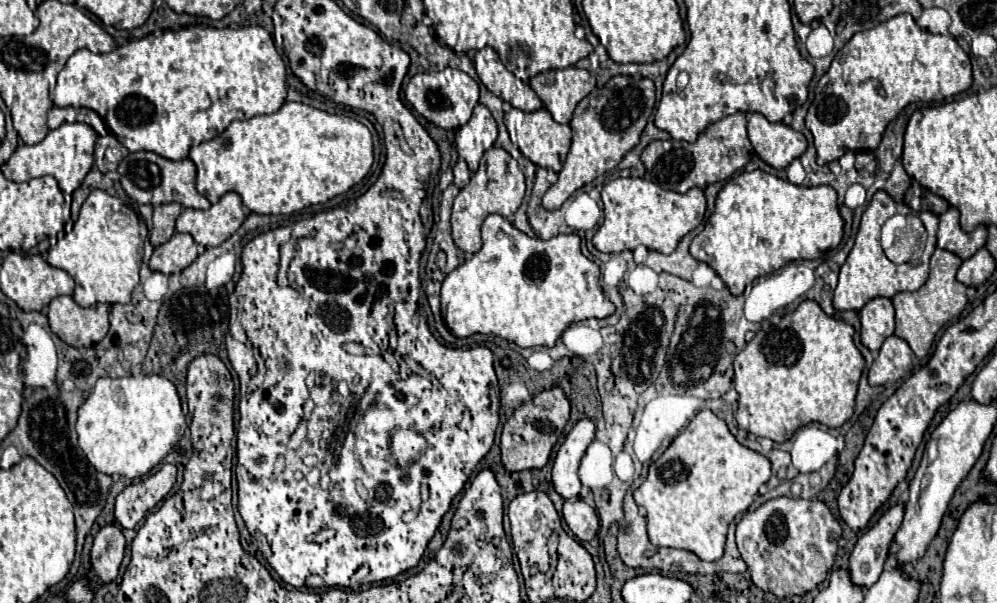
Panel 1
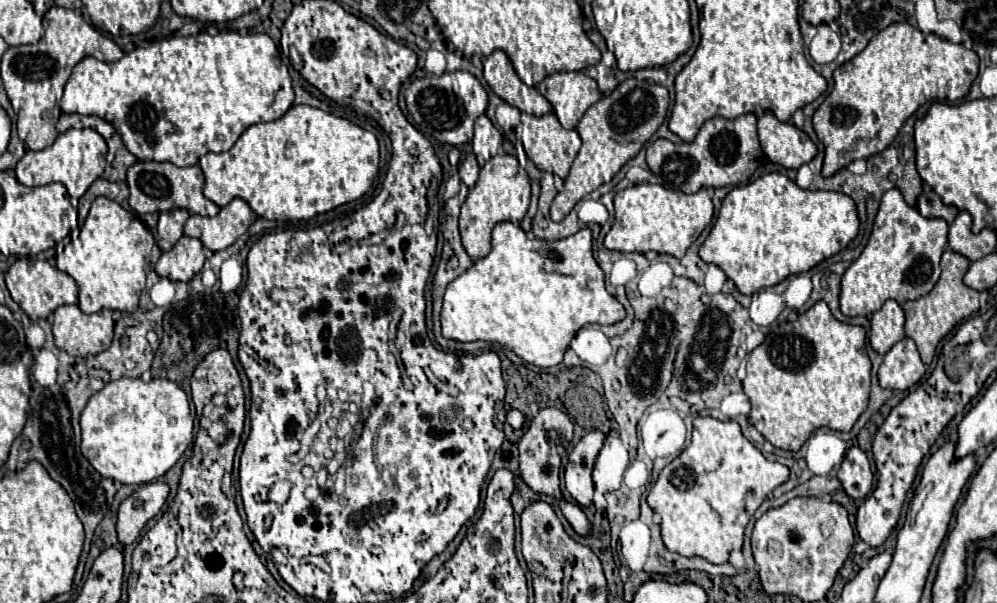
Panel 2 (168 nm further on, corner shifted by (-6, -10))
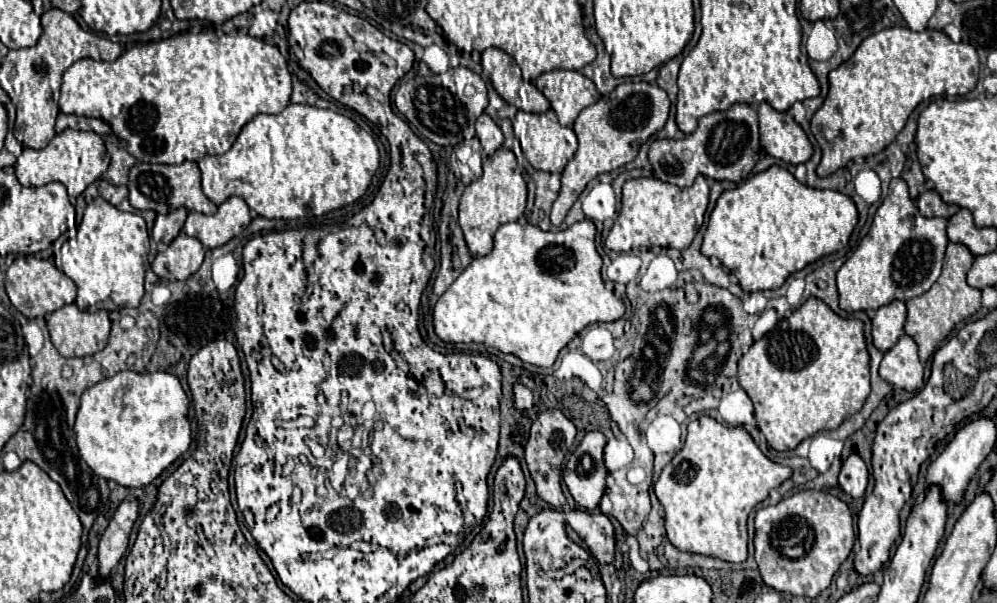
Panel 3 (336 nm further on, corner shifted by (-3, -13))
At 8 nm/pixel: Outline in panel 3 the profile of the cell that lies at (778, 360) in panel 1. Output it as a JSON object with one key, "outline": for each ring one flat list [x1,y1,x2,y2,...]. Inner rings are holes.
{"outline":[[809,297,787,319,789,329,773,329,755,341,739,359,739,385,755,405,755,419,775,451,795,449,803,439,827,429,837,429,845,417,857,413,869,395,869,353,863,321,839,317,821,299]]}

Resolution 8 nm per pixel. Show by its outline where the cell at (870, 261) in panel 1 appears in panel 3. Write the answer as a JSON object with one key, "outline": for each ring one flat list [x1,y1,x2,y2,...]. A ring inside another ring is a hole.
{"outline":[[893,179,889,195,875,213,869,233,861,239,855,253,837,271,839,305,843,311,879,309,891,301,907,301,923,295,941,275,943,255,947,247,947,219,923,217,909,197,907,183]]}

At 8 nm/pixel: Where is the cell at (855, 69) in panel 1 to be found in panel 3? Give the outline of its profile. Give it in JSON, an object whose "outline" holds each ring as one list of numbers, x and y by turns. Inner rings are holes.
{"outline":[[889,27,869,35,843,65,829,73,829,93,811,119,811,133,823,151,817,175,827,177,851,159,881,153,921,101,935,95,965,95,975,89,977,77,975,47,953,43,939,29,915,33,909,27]]}

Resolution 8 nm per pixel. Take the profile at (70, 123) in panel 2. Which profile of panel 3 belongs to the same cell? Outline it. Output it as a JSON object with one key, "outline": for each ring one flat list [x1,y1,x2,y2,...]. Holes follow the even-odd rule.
{"outline":[[59,113,57,117,57,125,55,125,55,131,61,133,65,129,79,129,79,121,77,121,77,115,67,115,67,113]]}

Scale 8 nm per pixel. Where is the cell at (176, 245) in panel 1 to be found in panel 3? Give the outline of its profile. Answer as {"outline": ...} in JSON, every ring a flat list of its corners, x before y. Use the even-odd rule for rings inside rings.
{"outline":[[179,233,165,251,159,251,151,269,167,281,185,281,189,279,203,263,205,249,199,239]]}

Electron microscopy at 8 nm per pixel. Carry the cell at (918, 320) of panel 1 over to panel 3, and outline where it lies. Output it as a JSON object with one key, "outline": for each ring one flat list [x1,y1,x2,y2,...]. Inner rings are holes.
{"outline":[[949,243,941,277,933,283,933,287,927,293,907,301,905,333,915,339,917,347,919,347,919,359,923,363,935,353,935,349,941,345,941,341,951,333,951,329,959,321,963,321,965,317,969,317,981,309,981,291,969,287,965,281,965,275,969,271,969,267,973,265,973,259,975,259,975,255,965,245]]}

